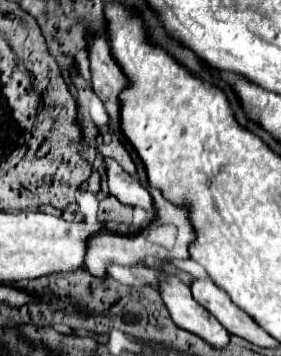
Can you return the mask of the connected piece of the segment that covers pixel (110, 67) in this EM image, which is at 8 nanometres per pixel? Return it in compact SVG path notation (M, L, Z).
M105 38L91 40L89 50L89 70L91 70L91 86L93 92L101 98L111 124L119 124L119 106L117 106L117 94L125 88L125 76L113 56L109 54L109 44Z

